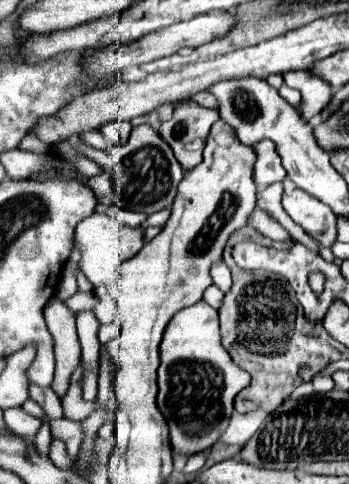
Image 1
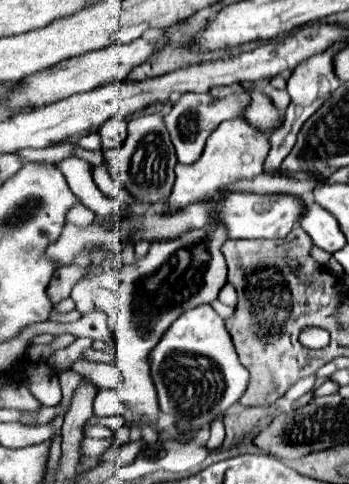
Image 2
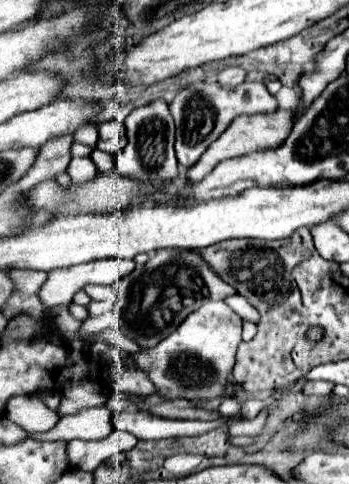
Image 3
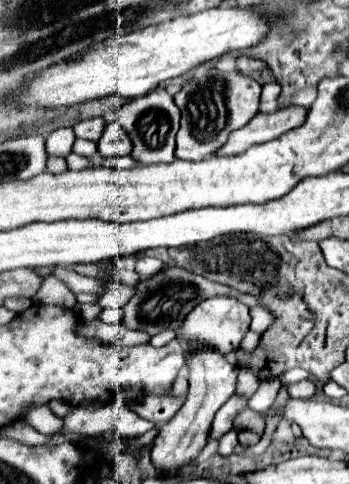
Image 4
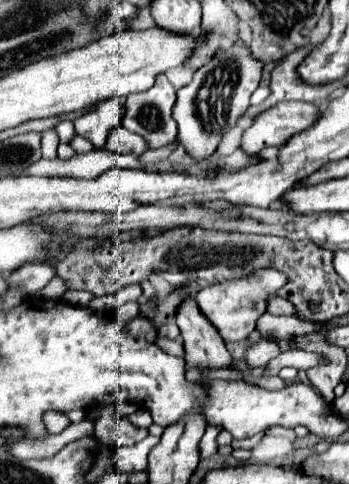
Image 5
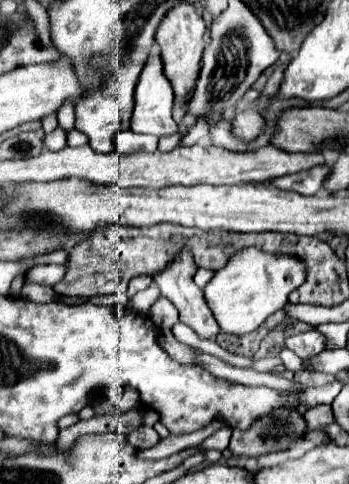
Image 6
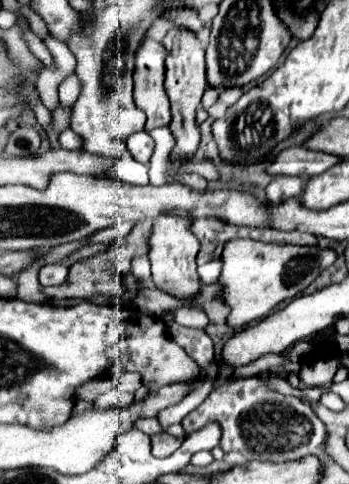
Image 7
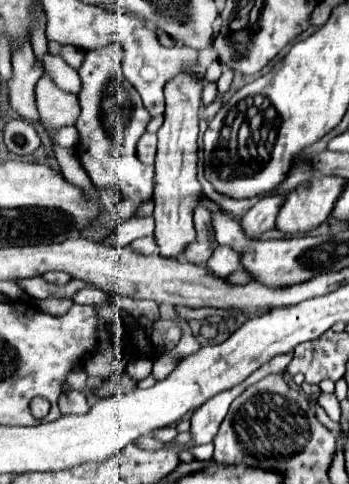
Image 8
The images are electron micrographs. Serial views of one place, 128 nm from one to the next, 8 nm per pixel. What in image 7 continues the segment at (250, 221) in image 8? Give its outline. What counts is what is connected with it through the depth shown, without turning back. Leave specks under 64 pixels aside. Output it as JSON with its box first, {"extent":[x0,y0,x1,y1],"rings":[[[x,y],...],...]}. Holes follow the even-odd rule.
{"extent":[266,176,308,202],"rings":[[[276,176],[266,186],[266,198],[270,202],[278,202],[278,200],[300,196],[304,192],[306,182],[308,182],[308,176],[304,178],[302,176]]]}

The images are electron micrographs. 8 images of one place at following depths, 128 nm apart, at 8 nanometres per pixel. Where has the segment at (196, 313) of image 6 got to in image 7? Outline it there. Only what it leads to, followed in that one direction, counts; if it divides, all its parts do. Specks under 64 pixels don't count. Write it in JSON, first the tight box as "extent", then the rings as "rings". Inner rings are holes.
{"extent":[150,216,200,300],"rings":[[[158,216],[154,220],[152,236],[150,236],[150,264],[152,264],[152,280],[156,288],[170,292],[178,300],[192,300],[200,294],[200,278],[196,274],[196,254],[200,250],[200,242],[190,232],[190,220],[182,220],[180,216]]]}

